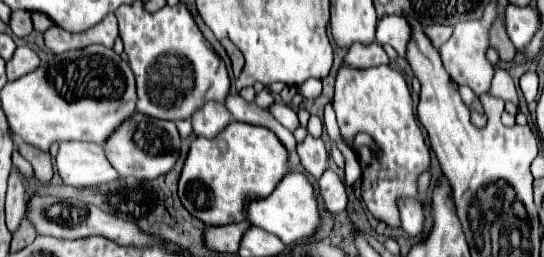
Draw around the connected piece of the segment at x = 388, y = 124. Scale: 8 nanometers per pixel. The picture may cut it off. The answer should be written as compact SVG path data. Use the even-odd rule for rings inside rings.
M341 64L335 80L333 108L343 138L353 138L357 132L367 132L375 140L377 152L363 148L357 152L357 158L363 168L361 196L369 212L385 222L387 226L399 226L397 198L417 196L415 180L429 168L429 148L425 146L419 122L413 112L413 100L405 78L391 66L373 66L373 68L353 68Z

